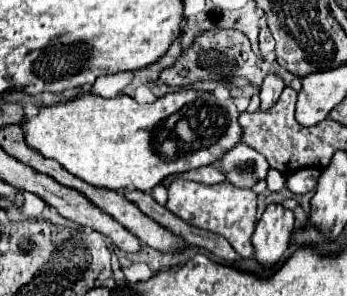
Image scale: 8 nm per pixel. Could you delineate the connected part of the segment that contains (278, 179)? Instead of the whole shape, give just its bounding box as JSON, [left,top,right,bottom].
[265,169,285,193]

